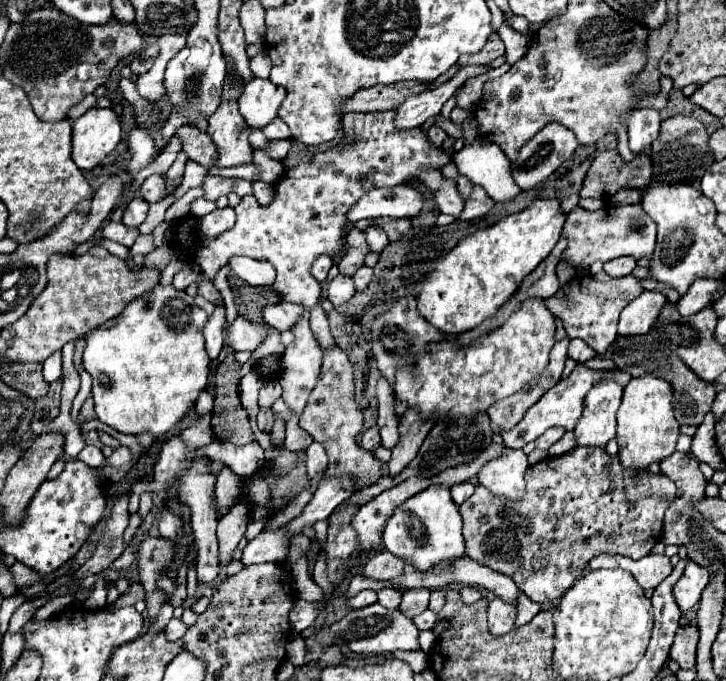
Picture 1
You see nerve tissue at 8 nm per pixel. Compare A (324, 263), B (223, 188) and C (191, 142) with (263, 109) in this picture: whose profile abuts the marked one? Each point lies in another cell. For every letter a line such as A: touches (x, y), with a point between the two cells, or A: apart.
A: apart
B: apart
C: apart

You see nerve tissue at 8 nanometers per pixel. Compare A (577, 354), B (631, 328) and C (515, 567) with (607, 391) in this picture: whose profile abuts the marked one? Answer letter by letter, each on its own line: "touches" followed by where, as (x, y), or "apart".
A: apart
B: apart
C: touches (591, 445)

